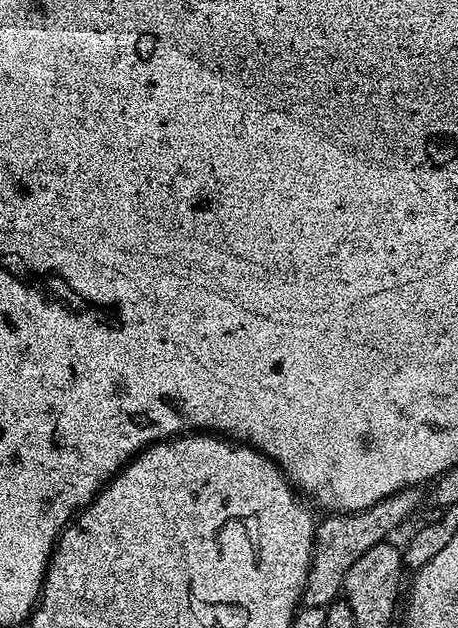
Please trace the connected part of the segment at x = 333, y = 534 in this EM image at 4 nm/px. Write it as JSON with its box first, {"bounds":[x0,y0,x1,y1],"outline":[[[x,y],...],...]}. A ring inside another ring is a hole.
{"bounds":[303,488,419,607],"outline":[[[418,488],[403,489],[400,493],[381,499],[381,503],[373,503],[373,507],[362,509],[356,513],[331,513],[318,522],[315,527],[315,546],[311,552],[311,566],[307,582],[303,588],[303,605],[309,607],[326,607],[343,592],[345,575],[349,575],[349,567],[361,559],[369,548],[386,542],[390,533],[414,511],[419,505]]]}

